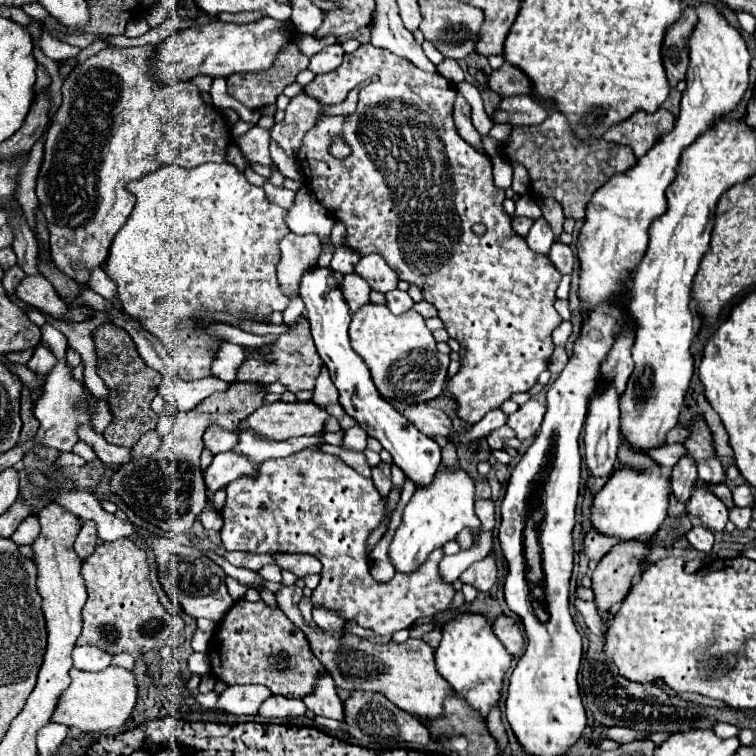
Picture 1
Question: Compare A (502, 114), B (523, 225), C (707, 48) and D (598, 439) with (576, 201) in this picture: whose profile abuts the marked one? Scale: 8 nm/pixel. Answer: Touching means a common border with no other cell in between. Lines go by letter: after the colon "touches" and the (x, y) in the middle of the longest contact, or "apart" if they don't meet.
A: touches (533, 124)
B: apart
C: touches (604, 183)
D: apart

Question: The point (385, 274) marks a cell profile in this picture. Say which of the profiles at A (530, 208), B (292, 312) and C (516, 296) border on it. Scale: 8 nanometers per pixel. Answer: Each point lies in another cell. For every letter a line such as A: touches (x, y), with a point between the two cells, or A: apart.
A: apart
B: apart
C: touches (385, 262)

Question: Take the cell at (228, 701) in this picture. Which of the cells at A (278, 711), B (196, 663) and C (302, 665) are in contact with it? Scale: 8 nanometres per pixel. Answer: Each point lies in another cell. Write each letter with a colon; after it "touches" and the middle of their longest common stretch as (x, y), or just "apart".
A: touches (263, 702)
B: apart
C: touches (253, 684)

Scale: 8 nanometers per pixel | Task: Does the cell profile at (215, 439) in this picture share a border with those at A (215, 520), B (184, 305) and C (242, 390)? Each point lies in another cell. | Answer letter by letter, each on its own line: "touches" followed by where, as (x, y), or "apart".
A: apart
B: apart
C: touches (214, 424)

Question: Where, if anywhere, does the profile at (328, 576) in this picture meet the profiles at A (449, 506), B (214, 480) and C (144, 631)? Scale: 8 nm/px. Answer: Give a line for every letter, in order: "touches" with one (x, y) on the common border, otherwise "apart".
A: touches (421, 564)
B: touches (242, 476)
C: apart

